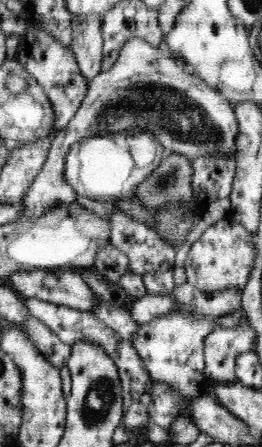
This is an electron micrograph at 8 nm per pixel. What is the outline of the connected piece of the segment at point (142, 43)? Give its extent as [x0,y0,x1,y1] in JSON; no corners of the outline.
[20,37,242,219]

